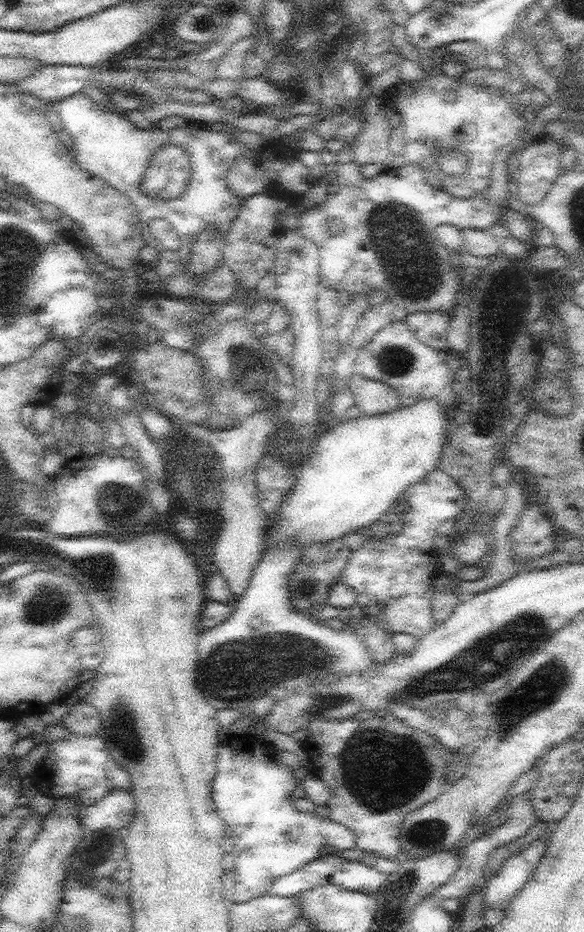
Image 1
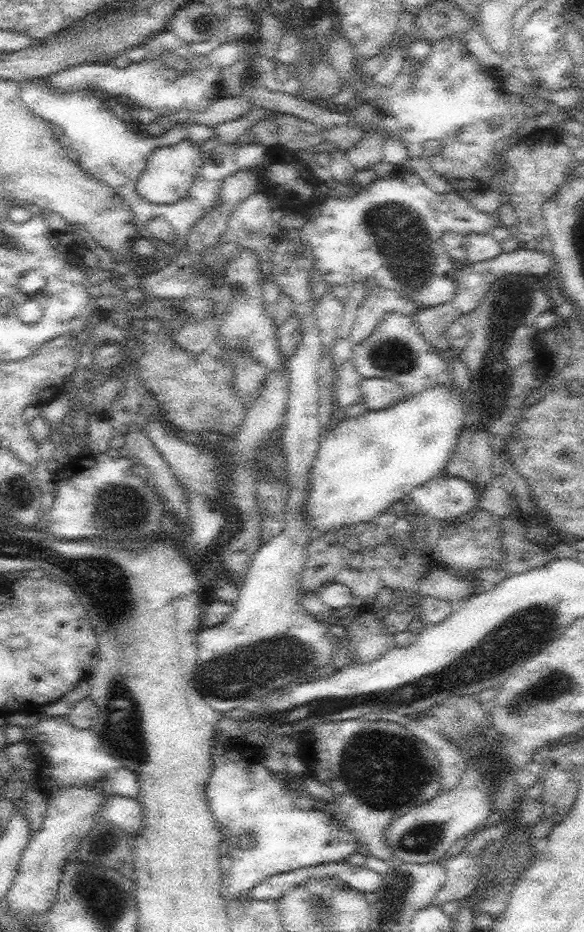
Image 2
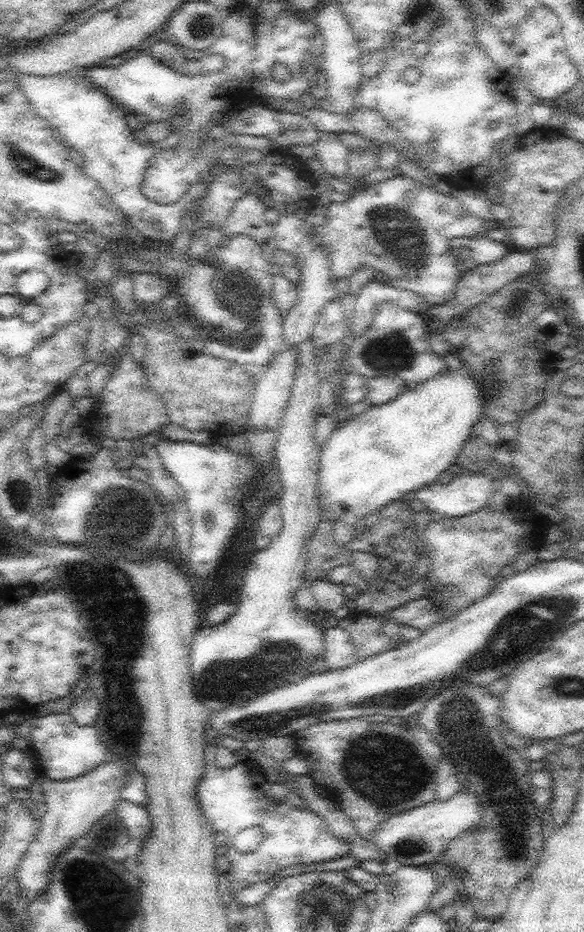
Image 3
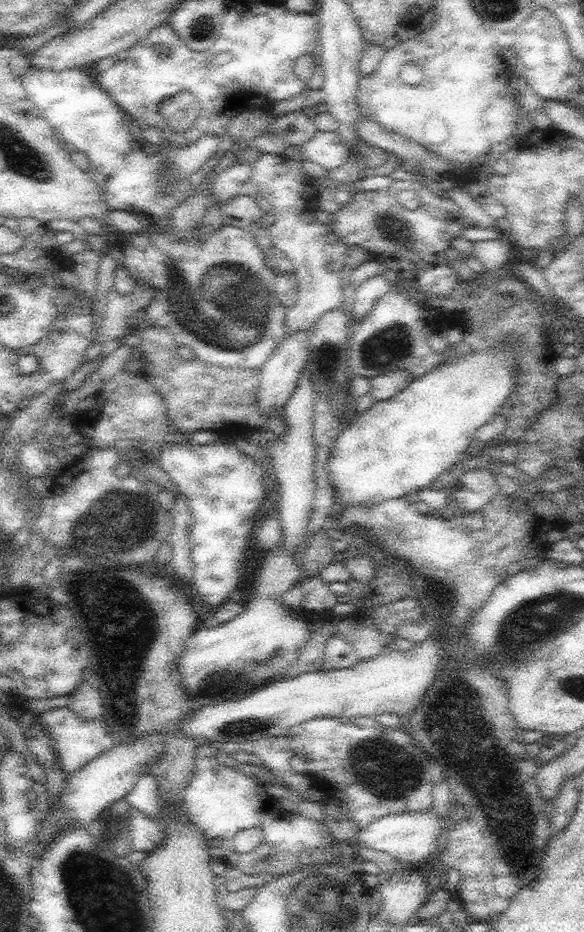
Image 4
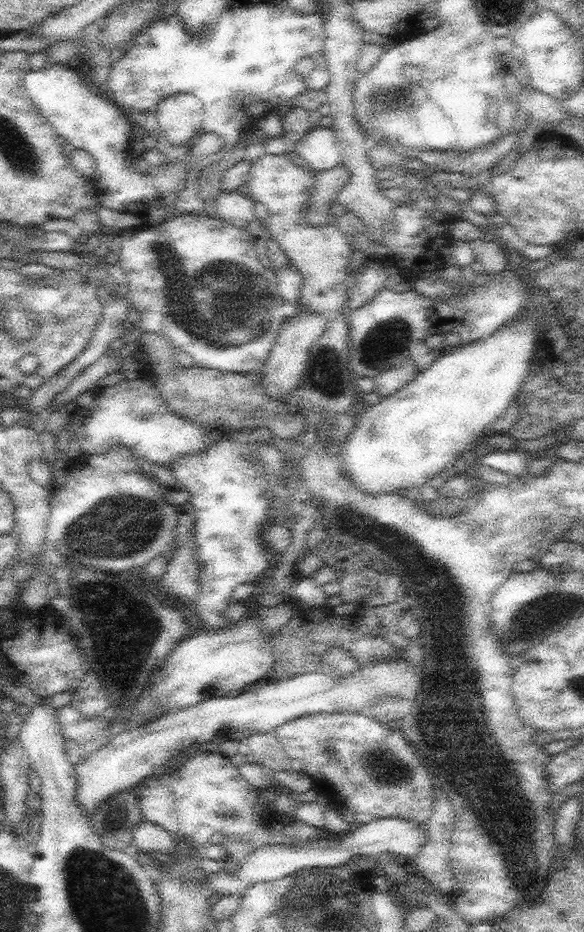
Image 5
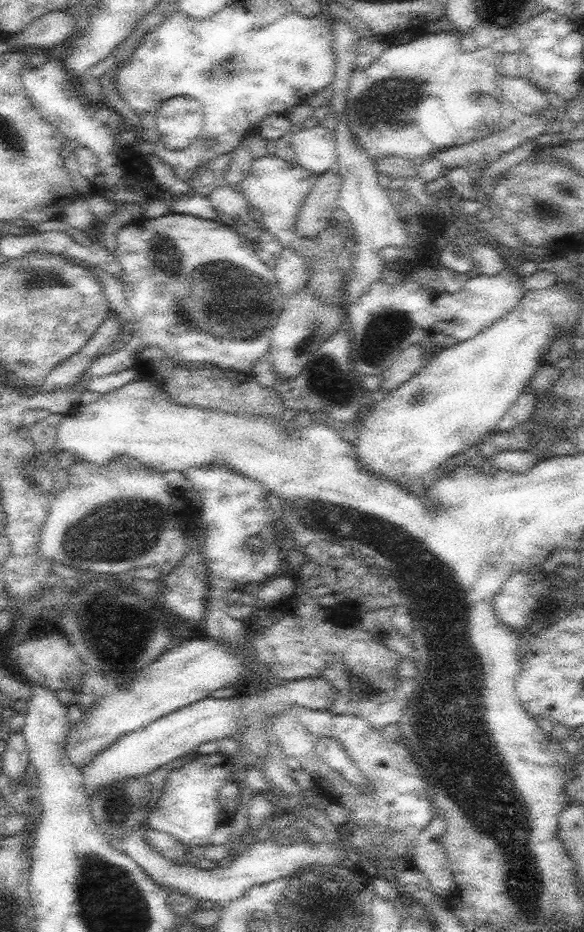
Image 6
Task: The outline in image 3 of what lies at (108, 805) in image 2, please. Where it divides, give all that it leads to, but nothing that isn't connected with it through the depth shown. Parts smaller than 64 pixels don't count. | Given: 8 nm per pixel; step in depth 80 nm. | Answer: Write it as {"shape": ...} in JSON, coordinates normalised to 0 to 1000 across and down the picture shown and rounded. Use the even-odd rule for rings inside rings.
{"shape":[[[205,857],[197,865],[197,870],[204,881],[216,886],[224,902],[243,910],[260,888],[260,879],[250,864]]]}

